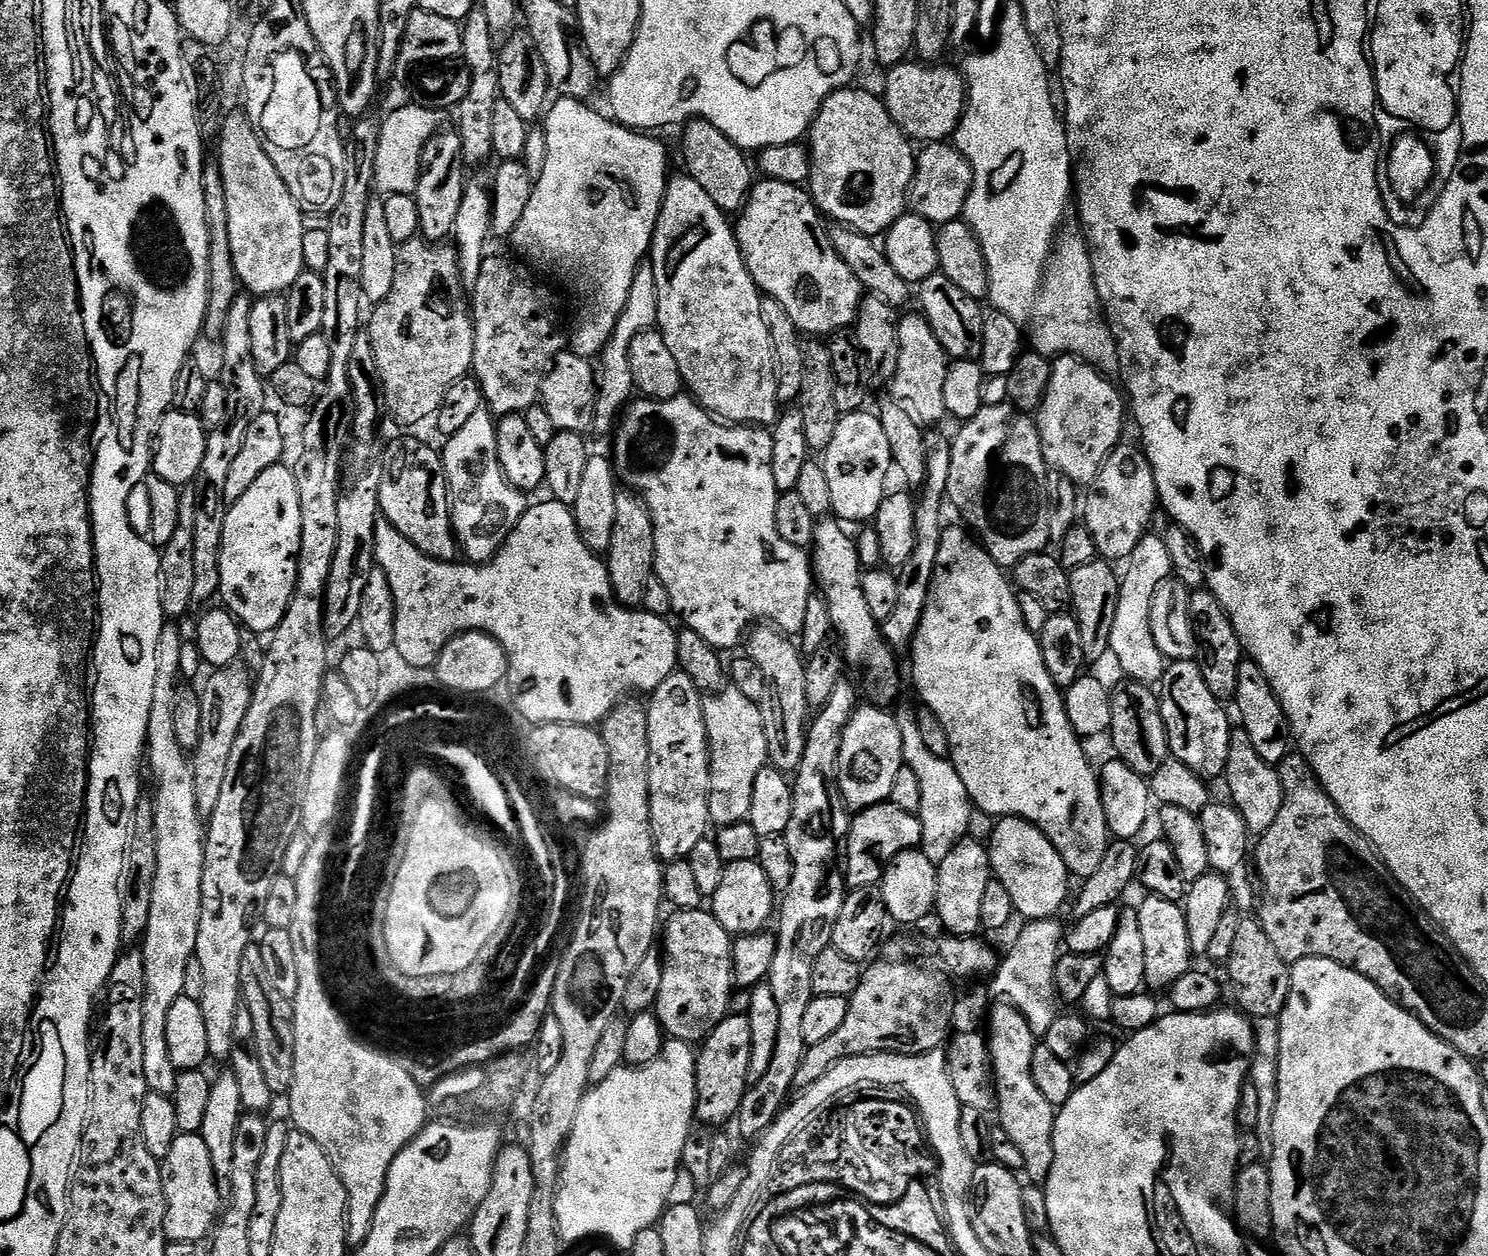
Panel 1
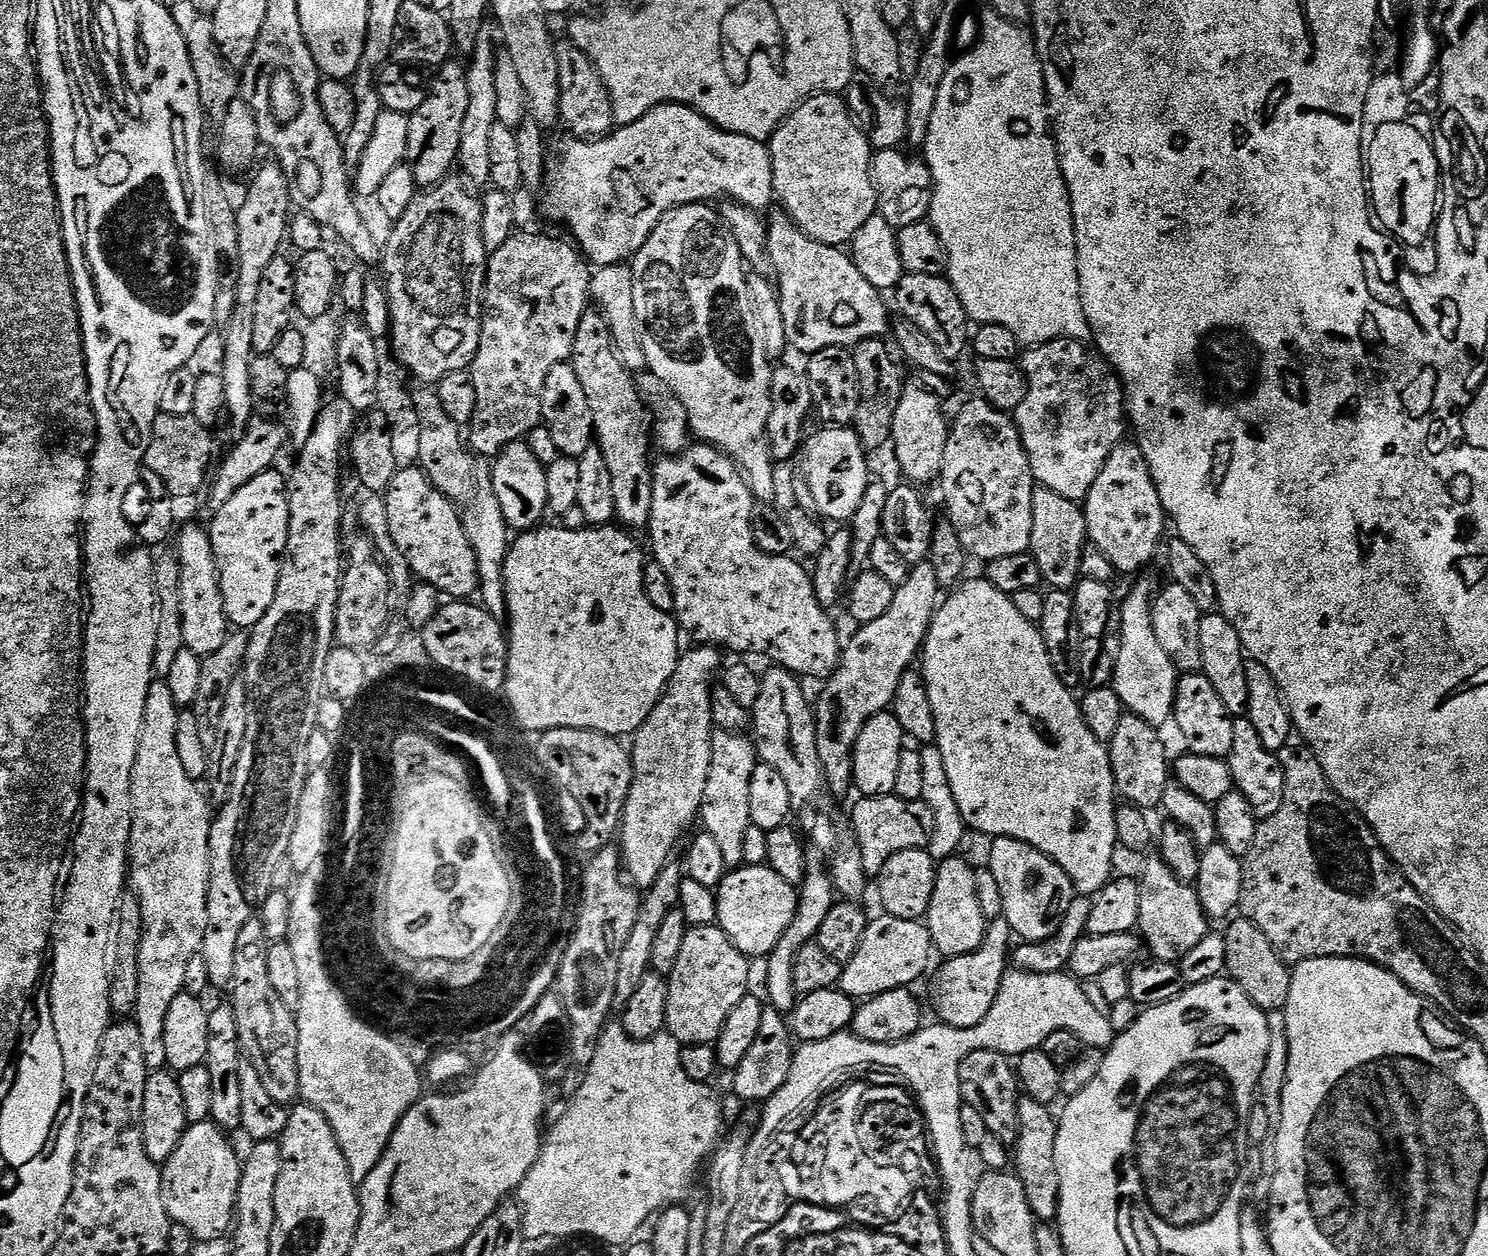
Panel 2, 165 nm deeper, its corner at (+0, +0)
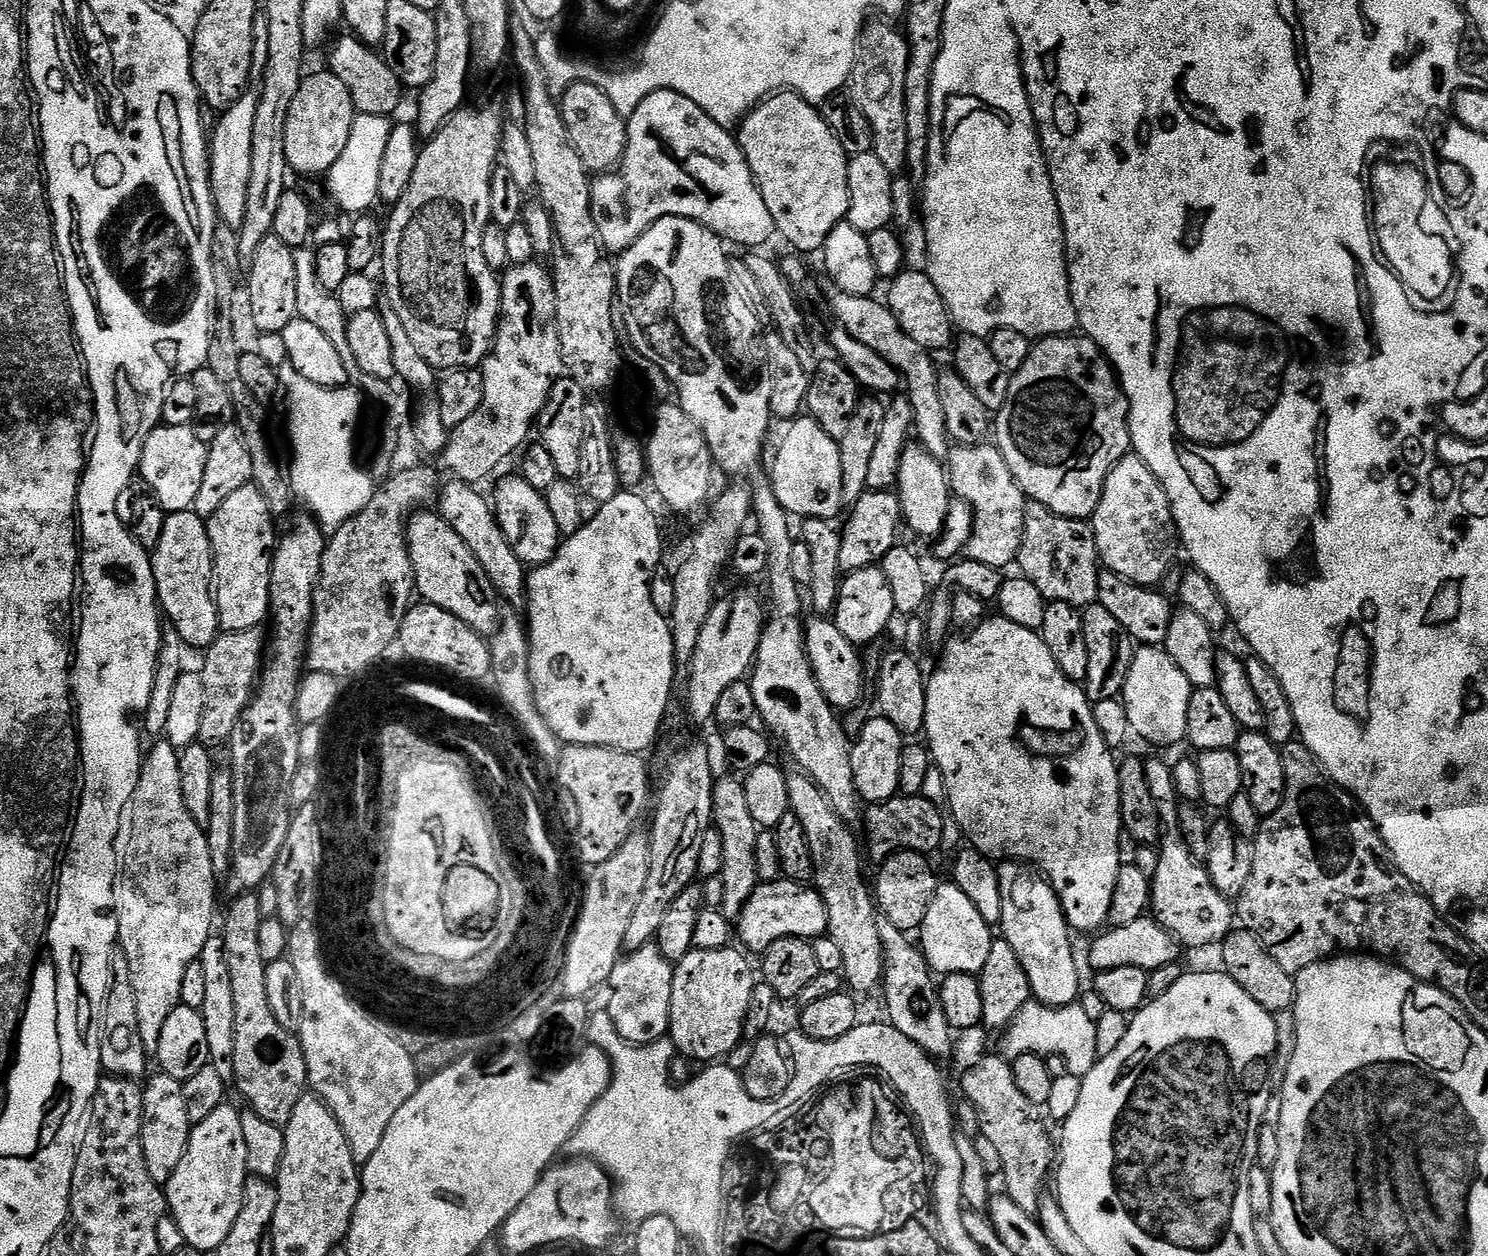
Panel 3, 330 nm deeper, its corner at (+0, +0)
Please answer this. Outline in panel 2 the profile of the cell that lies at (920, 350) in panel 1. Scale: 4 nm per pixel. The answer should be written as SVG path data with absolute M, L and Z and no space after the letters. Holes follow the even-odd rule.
M905 383L900 396L898 410L894 414L891 447L896 447L896 460L904 471L903 479L916 486L925 486L939 481L940 471L944 469L946 442L950 427L949 417L944 417L941 397L936 396L923 383Z

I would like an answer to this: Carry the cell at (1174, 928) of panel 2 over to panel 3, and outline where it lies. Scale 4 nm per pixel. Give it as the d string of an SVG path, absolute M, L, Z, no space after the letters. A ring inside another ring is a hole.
M1150 758L1144 760L1146 770L1146 782L1150 782L1150 794L1158 806L1160 815L1160 843L1158 845L1158 870L1154 874L1152 882L1152 903L1150 905L1151 915L1157 920L1174 939L1188 948L1208 948L1219 945L1227 938L1228 933L1234 928L1234 904L1229 897L1224 896L1210 882L1210 874L1207 867L1201 861L1196 860L1190 854L1190 850L1184 845L1182 830L1178 826L1178 810L1180 804L1174 786L1174 774L1172 766L1167 765L1161 758Z

